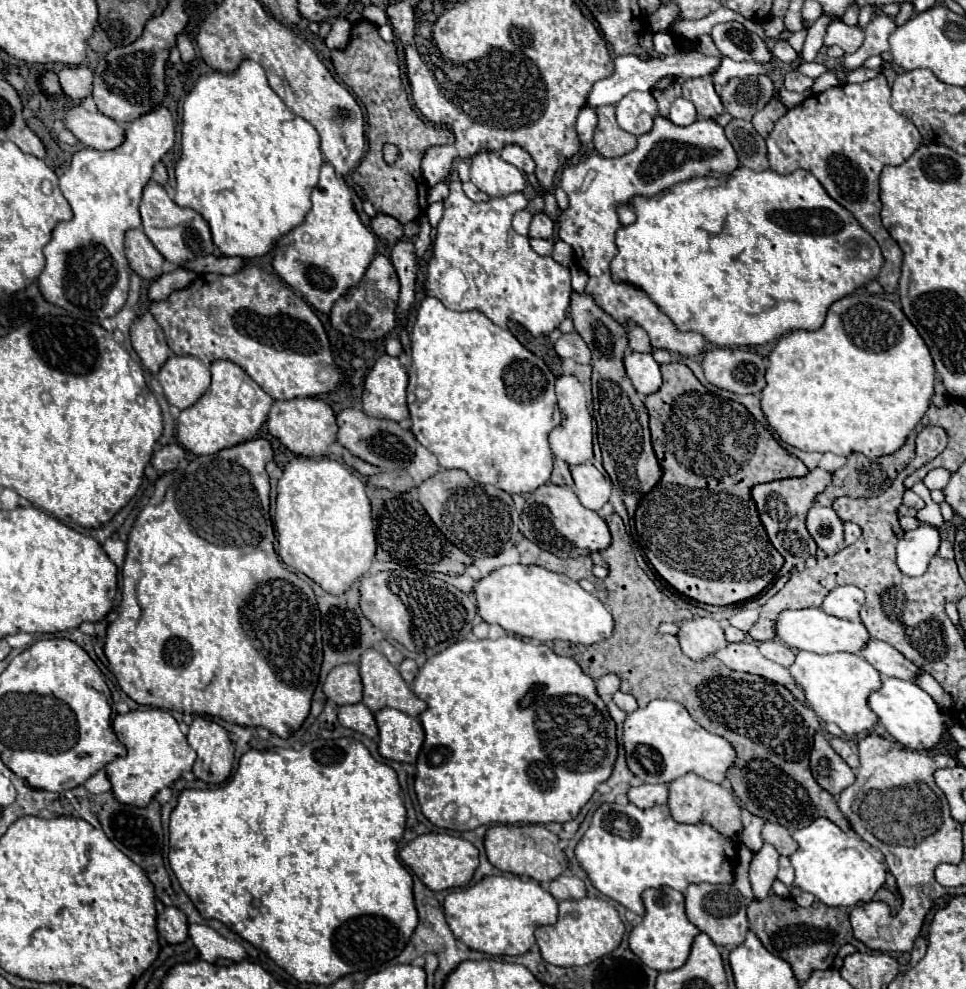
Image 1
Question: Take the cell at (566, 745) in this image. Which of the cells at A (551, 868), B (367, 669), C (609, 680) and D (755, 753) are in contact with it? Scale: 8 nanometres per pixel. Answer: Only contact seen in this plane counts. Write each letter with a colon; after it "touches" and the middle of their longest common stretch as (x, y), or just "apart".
A: touches (519, 823)
B: touches (419, 699)
C: touches (597, 692)
D: touches (574, 660)

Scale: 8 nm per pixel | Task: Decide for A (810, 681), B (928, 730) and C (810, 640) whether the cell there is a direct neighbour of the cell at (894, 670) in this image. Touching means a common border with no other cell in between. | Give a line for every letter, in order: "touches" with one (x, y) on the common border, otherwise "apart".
A: touches (870, 663)
B: touches (897, 677)
C: touches (864, 645)

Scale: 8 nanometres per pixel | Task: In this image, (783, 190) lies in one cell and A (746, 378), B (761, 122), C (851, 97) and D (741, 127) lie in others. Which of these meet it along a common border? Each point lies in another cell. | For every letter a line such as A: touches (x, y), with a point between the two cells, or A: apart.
A: touches (731, 347)
B: apart
C: touches (839, 205)
D: touches (752, 169)

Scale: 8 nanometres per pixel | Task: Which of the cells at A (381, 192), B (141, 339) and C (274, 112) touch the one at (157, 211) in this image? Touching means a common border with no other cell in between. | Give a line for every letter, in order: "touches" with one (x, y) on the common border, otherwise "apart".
A: apart
B: apart
C: touches (197, 213)

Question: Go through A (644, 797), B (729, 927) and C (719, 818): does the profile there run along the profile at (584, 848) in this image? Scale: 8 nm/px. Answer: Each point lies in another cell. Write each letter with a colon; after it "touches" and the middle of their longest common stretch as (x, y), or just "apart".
A: touches (644, 808)
B: touches (708, 883)
C: touches (701, 822)

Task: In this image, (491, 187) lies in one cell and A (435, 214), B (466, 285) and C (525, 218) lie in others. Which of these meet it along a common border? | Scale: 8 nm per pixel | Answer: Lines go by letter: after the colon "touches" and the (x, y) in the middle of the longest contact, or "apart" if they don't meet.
A: apart
B: touches (507, 195)
C: apart

